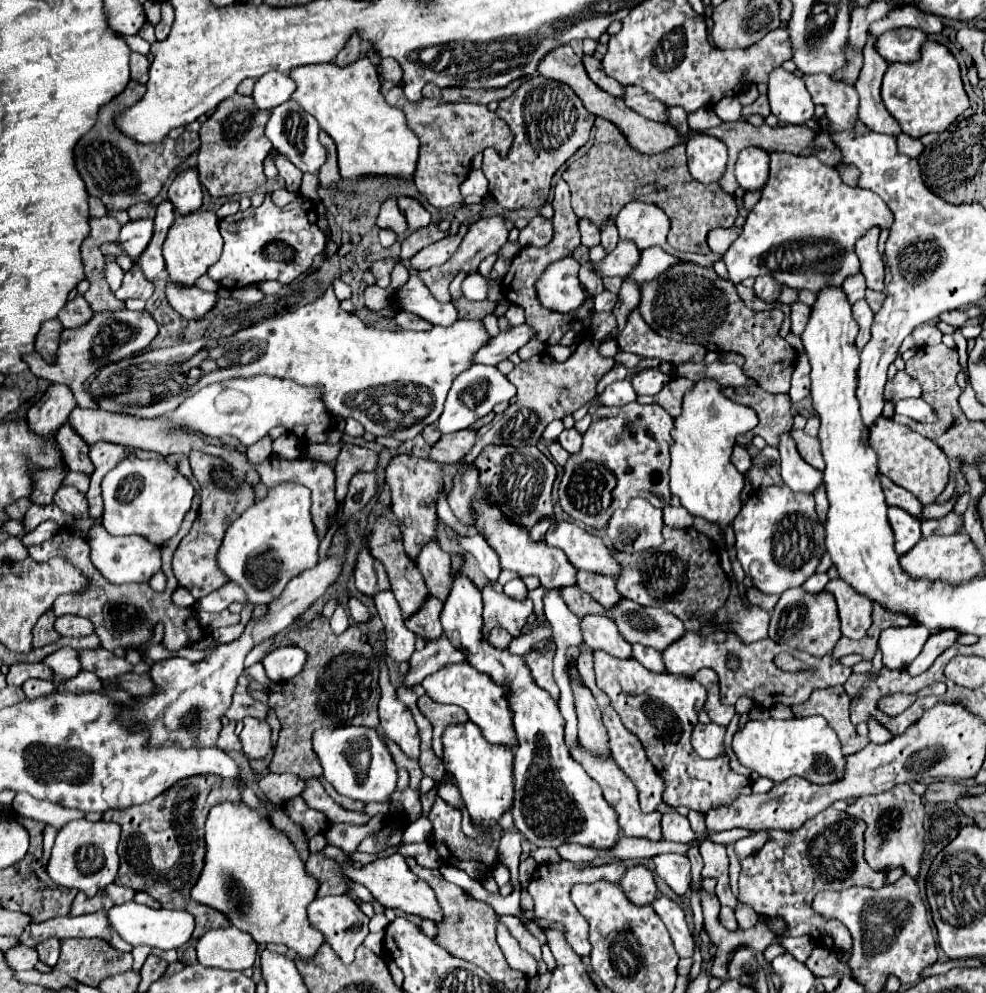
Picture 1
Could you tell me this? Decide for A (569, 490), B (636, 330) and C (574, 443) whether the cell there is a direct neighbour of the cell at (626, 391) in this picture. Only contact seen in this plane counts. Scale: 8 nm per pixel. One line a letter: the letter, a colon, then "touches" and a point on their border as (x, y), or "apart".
A: touches (618, 406)
B: apart
C: apart

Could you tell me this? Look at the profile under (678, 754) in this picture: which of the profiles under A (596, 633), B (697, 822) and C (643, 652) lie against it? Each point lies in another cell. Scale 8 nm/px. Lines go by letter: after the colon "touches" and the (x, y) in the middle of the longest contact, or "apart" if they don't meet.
A: touches (612, 654)
B: touches (697, 810)
C: touches (645, 666)

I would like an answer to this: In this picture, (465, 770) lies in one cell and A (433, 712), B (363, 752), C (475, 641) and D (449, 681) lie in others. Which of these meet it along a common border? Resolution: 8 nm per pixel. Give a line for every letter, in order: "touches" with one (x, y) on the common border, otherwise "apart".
A: touches (450, 723)
B: apart
C: touches (512, 778)
D: touches (486, 738)

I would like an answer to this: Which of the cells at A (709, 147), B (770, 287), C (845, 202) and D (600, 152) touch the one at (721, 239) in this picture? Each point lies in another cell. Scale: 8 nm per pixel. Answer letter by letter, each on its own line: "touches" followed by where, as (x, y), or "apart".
A: apart
B: apart
C: touches (732, 242)
D: touches (711, 230)

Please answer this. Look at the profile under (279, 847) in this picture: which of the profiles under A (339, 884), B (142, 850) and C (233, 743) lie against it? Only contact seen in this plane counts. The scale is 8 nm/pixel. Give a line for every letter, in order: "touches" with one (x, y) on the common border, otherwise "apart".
A: touches (313, 877)
B: touches (204, 864)
C: apart

